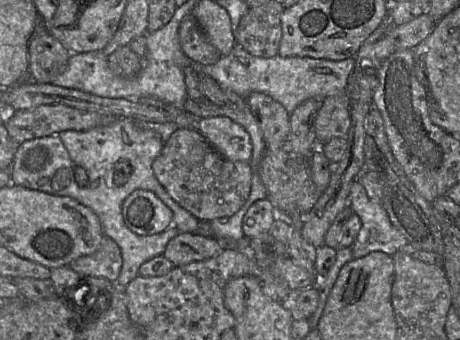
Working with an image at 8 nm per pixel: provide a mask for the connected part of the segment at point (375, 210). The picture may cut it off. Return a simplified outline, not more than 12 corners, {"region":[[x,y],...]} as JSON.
{"region":[[358,179],[348,206],[362,223],[353,259],[376,251],[392,257],[408,243],[382,204]]}

